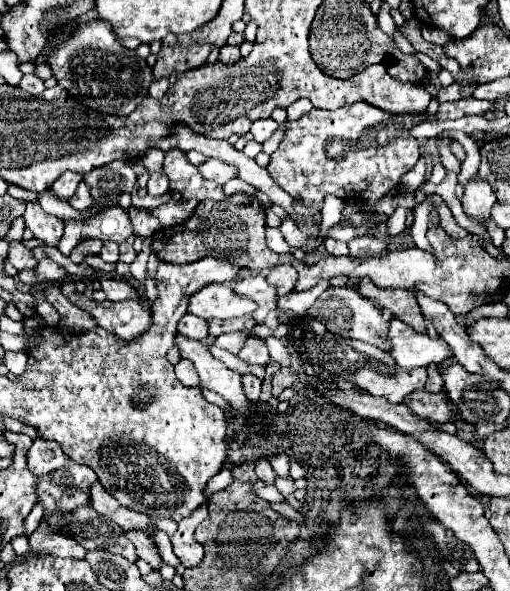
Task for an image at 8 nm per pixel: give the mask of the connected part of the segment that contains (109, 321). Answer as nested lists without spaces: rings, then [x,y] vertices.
[[[66,281],[60,289],[76,307],[90,313],[102,329],[112,331],[120,339],[130,341],[150,327],[150,311],[140,303],[140,295],[138,299],[124,299],[118,303],[114,301],[98,303],[92,297],[78,293],[74,289],[74,283],[70,281]]]

